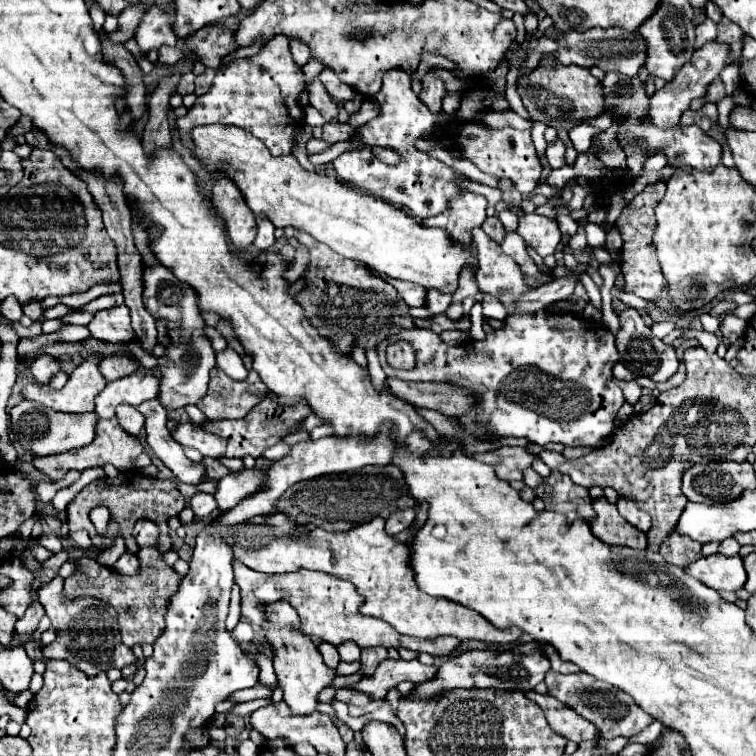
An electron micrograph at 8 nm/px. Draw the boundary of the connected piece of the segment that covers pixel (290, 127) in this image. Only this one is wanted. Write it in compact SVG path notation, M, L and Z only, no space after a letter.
M276 36L272 38L258 54L250 56L250 58L234 58L230 60L222 70L218 70L210 90L202 96L198 96L196 104L188 110L188 114L184 118L178 118L178 130L182 136L182 142L186 148L190 148L190 130L198 124L234 124L242 130L248 130L250 134L254 134L258 140L262 140L266 144L266 148L274 154L274 156L282 156L282 154L290 154L292 144L294 144L294 134L296 130L302 128L304 118L302 118L302 108L298 104L298 96L302 92L302 70L294 64L292 56L290 56L290 48L288 48L288 40L286 36Z

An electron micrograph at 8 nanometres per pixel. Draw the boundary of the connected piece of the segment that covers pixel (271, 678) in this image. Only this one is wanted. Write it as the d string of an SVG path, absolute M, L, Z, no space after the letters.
M244 650L244 654L248 658L252 658L259 668L259 679L264 685L277 684L277 677L274 672L273 660L270 656L264 653L253 653L249 650Z

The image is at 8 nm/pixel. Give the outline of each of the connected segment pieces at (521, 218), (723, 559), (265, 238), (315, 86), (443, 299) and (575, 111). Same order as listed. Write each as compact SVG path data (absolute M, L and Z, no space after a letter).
M510 206L510 210L518 216L518 234L522 234L522 240L526 242L526 246L534 248L542 258L556 252L556 246L560 244L562 234L554 218L546 218L536 212L526 214L518 206Z
M724 554L702 556L698 562L690 564L686 572L718 592L722 590L736 592L746 582L746 570L740 556L724 556Z
M258 214L256 222L258 222L258 234L256 234L254 246L256 246L256 250L264 252L276 242L276 238L274 238L274 224L264 214Z
M318 78L308 88L310 88L310 104L326 118L326 122L332 122L338 116L338 104L326 94L326 90Z
M428 290L428 310L432 314L444 314L446 308L450 306L452 296L450 294L442 294L438 290Z
M548 60L546 66L540 64L530 76L524 76L518 82L518 88L530 118L556 130L562 128L564 132L570 132L584 118L596 118L606 112L602 84L590 74L590 70L580 66L560 66Z

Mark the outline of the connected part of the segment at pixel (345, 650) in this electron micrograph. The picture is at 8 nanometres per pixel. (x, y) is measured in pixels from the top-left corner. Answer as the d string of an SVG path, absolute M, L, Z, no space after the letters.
M348 641L336 647L341 660L354 662L360 659L361 648L354 642Z

